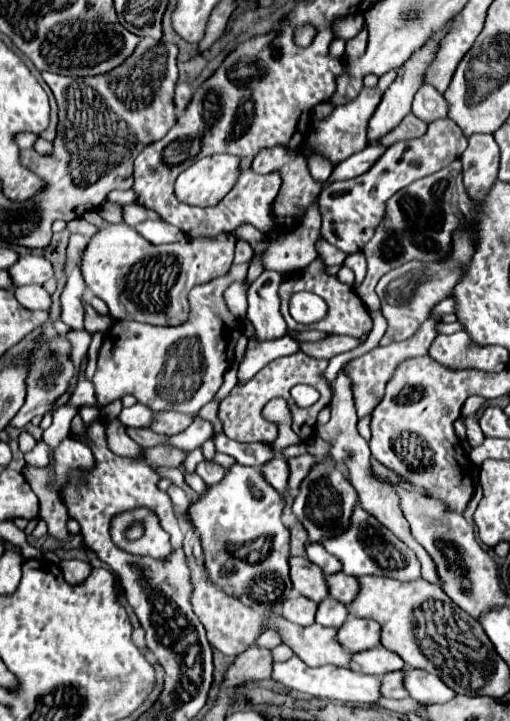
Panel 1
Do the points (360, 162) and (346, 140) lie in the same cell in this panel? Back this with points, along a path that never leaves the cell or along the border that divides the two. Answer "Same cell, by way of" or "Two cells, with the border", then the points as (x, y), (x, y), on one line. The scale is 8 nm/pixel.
Two cells, with the border (334, 168), (341, 161), (347, 159), (347, 157), (351, 157), (351, 155), (365, 149), (368, 144)

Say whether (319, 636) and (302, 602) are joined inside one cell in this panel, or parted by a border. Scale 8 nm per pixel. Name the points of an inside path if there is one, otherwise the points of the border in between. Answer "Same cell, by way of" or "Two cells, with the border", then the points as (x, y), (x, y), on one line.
Two cells, with the border (278, 614), (287, 619), (288, 622), (297, 625), (311, 626), (314, 625), (316, 622)

